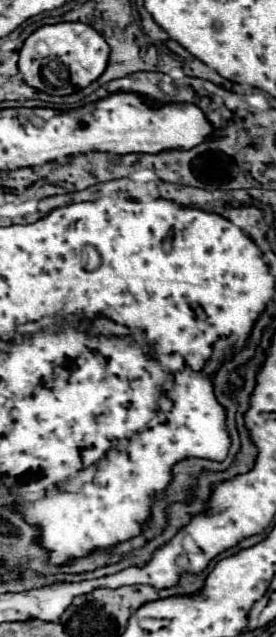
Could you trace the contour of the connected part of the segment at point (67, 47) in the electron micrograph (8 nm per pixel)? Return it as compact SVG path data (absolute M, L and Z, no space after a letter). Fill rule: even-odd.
M56 23L56 25L44 25L44 27L36 29L24 41L24 49L20 49L18 69L30 87L40 89L50 95L64 95L66 83L72 83L72 85L84 89L92 81L96 81L104 73L104 69L108 65L108 57L110 57L110 45L90 25ZM64 71L66 71L66 77L64 77Z

